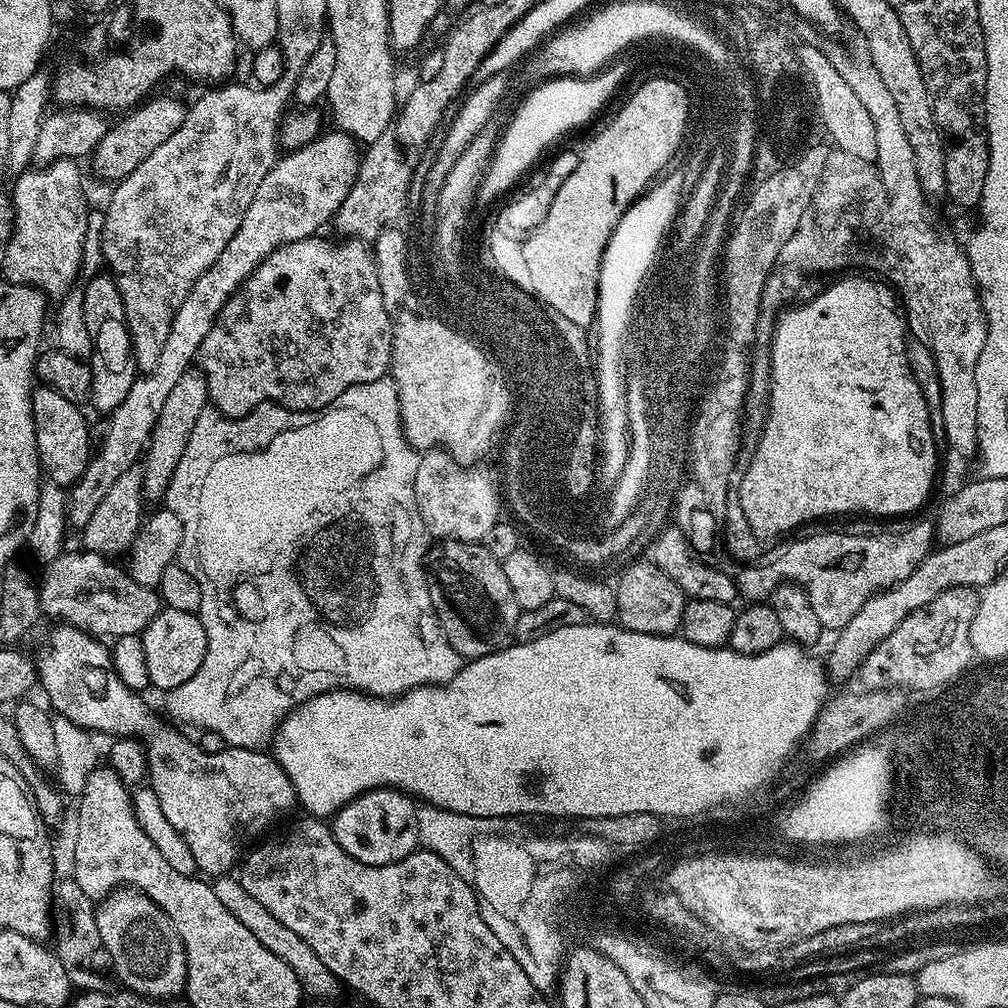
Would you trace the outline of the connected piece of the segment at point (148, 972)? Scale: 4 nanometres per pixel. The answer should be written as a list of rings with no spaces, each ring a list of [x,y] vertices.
[[[118,890],[101,901],[96,921],[101,949],[109,956],[117,978],[127,991],[148,999],[173,999],[183,993],[185,974],[188,972],[184,944],[173,930],[168,916],[152,899],[135,890]]]

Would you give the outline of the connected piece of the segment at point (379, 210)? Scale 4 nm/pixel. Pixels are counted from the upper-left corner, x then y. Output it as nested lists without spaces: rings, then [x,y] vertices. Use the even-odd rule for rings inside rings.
[[[392,130],[384,132],[382,138],[378,138],[363,149],[354,186],[350,194],[346,194],[342,206],[334,217],[334,225],[336,224],[341,237],[365,242],[375,241],[376,235],[388,223],[405,215],[413,165],[404,155],[405,149]]]

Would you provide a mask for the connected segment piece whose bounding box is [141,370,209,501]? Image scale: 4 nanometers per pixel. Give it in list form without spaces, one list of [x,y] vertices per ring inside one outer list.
[[[196,370],[182,374],[182,378],[178,378],[178,383],[172,387],[170,395],[162,405],[162,414],[158,414],[158,420],[142,457],[143,490],[149,501],[163,499],[167,495],[170,478],[173,477],[173,471],[177,468],[183,451],[186,450],[198,414],[202,414],[202,410],[207,407],[208,391],[203,375]]]

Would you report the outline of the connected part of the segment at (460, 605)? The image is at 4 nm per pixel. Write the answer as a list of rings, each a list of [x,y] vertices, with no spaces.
[[[442,540],[433,543],[426,552],[426,571],[430,602],[434,602],[434,610],[442,630],[450,646],[454,646],[460,657],[489,656],[513,643],[521,613],[520,607],[514,598],[514,590],[510,590],[510,582],[506,579],[502,561],[494,558],[494,554],[490,554],[490,550],[486,550],[483,543],[467,544],[461,540]]]

